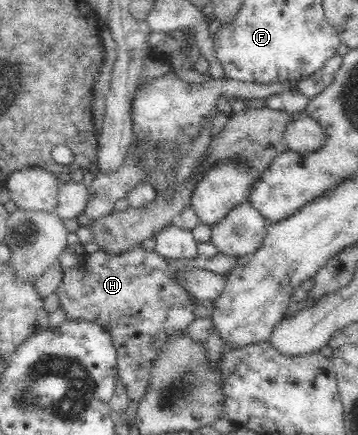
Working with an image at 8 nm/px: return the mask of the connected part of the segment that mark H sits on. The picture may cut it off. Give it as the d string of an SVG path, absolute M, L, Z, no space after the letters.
M140 245L116 256L110 256L104 251L92 254L85 253L76 264L62 269L61 280L55 293L58 296L59 308L64 311L66 321L96 323L98 327L110 335L117 356L117 378L126 387L130 400L139 403L146 396L146 392L150 390L152 368L154 368L156 358L164 350L166 340L170 336L182 334L195 319L198 302L195 301L190 291L178 281L176 274L198 269L227 275L234 268L236 262L238 262L238 257L225 255L220 251L210 258L198 254L189 259L171 259L163 257L154 250L144 250Z

